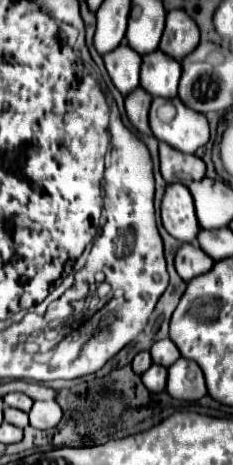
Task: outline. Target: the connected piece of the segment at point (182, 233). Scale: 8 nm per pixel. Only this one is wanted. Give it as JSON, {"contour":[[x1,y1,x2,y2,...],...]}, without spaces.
{"contour":[[167,186,161,202,163,228,179,242,193,242,199,234,199,220,187,186]]}

